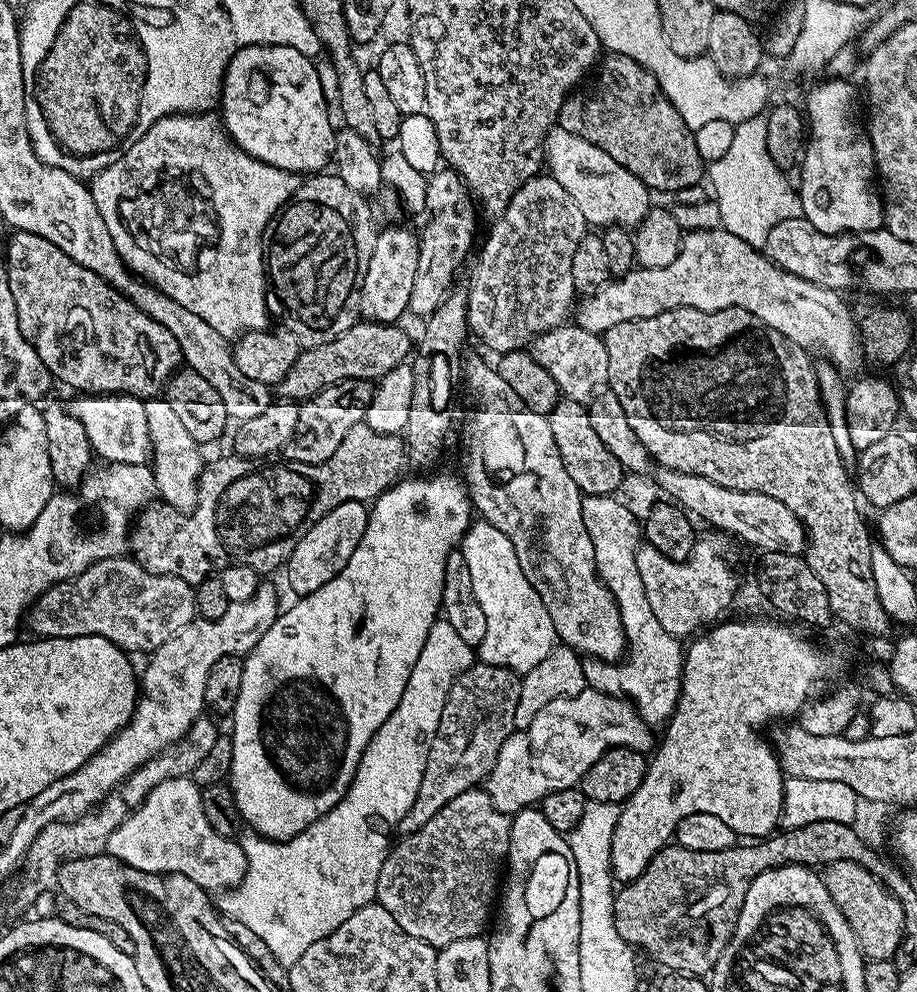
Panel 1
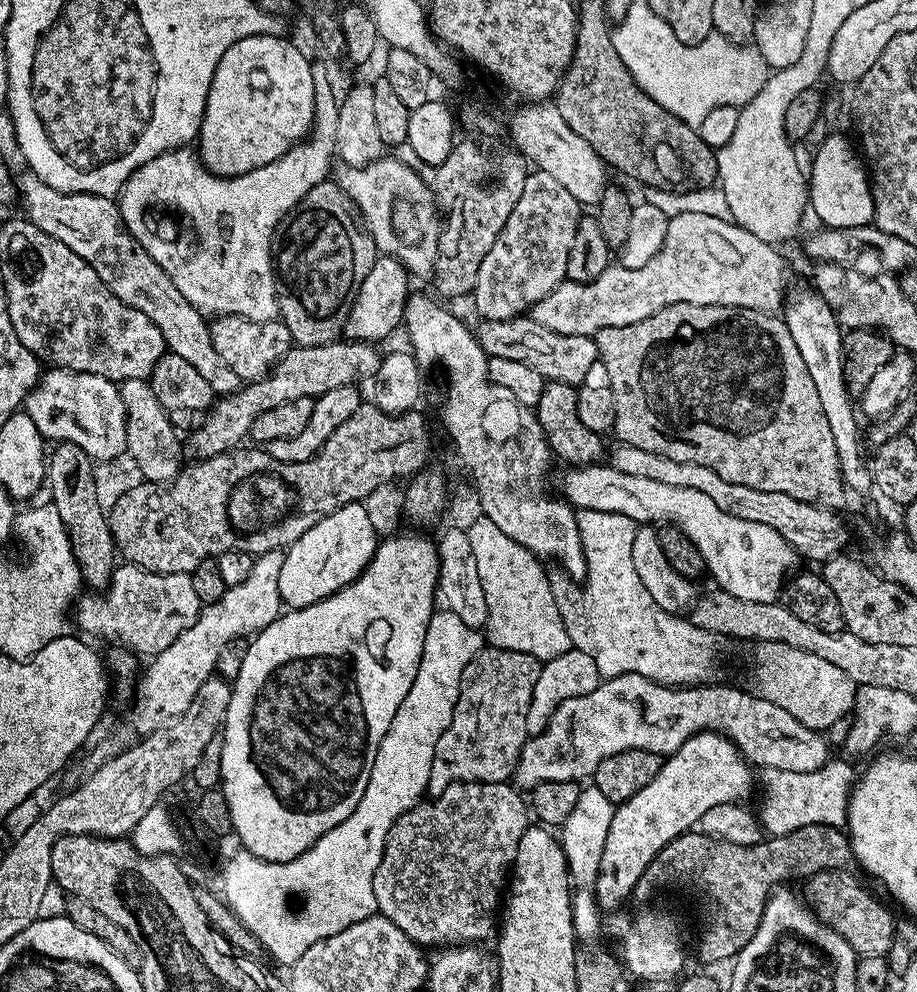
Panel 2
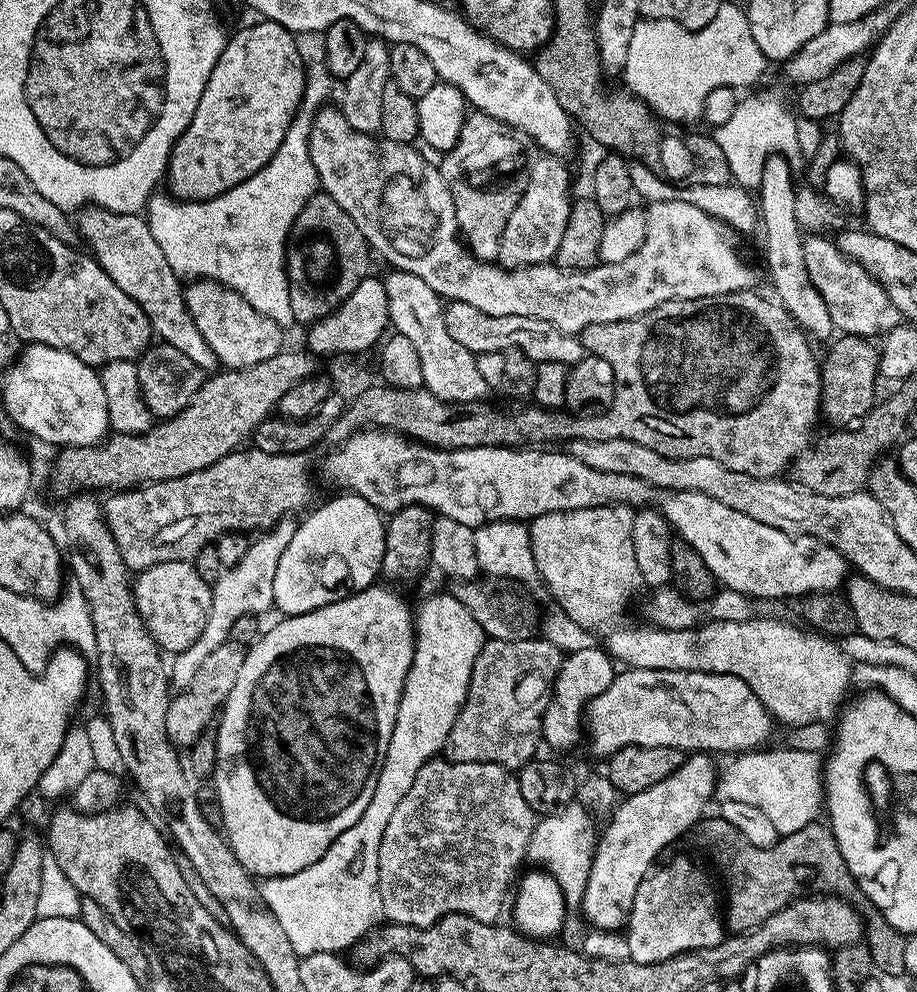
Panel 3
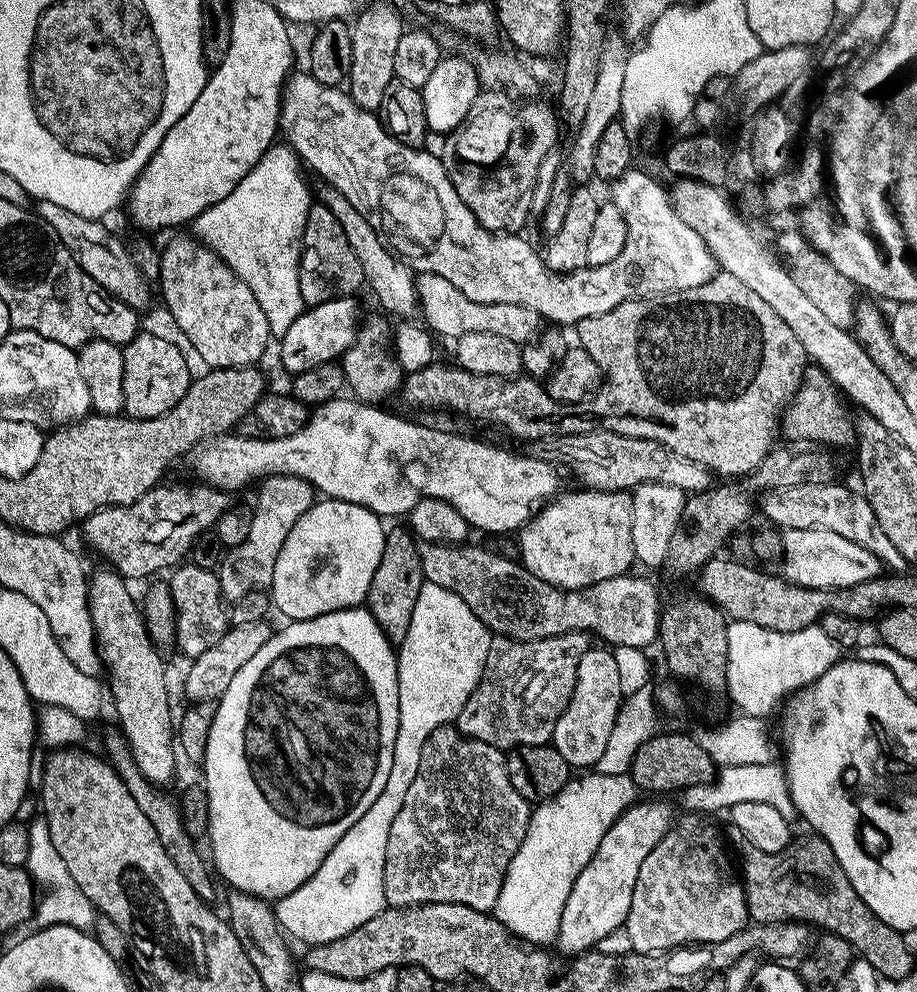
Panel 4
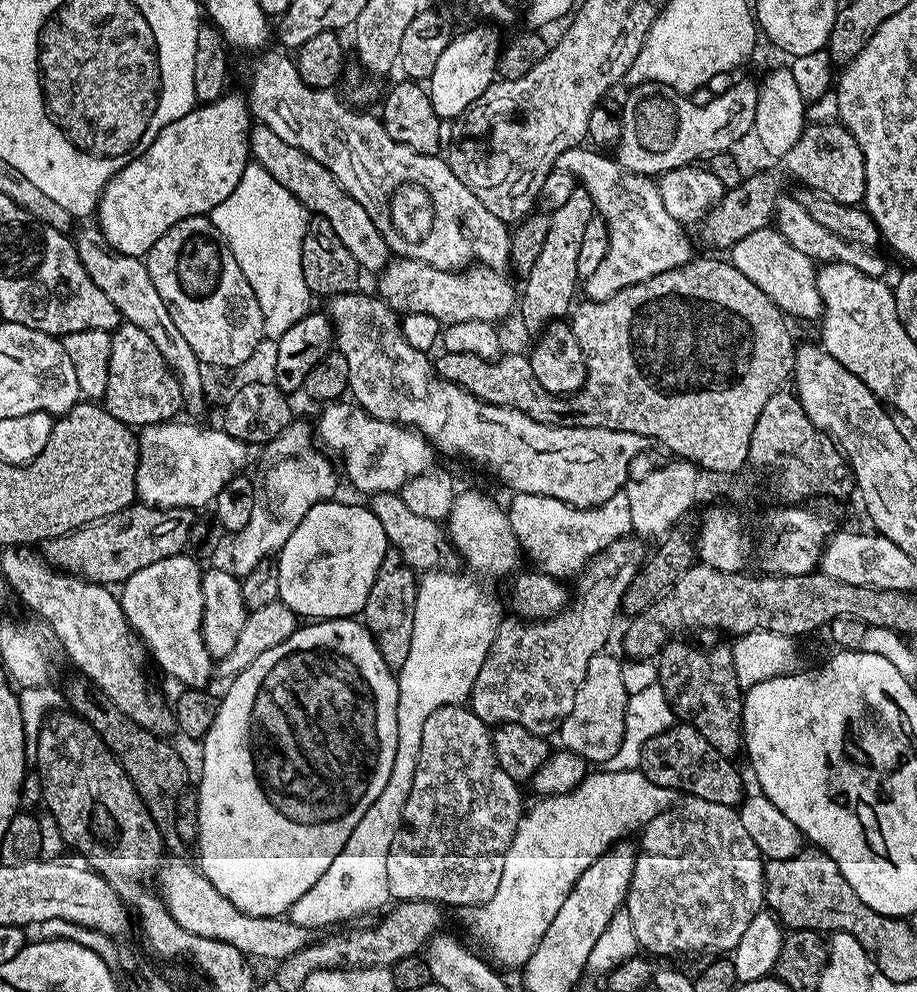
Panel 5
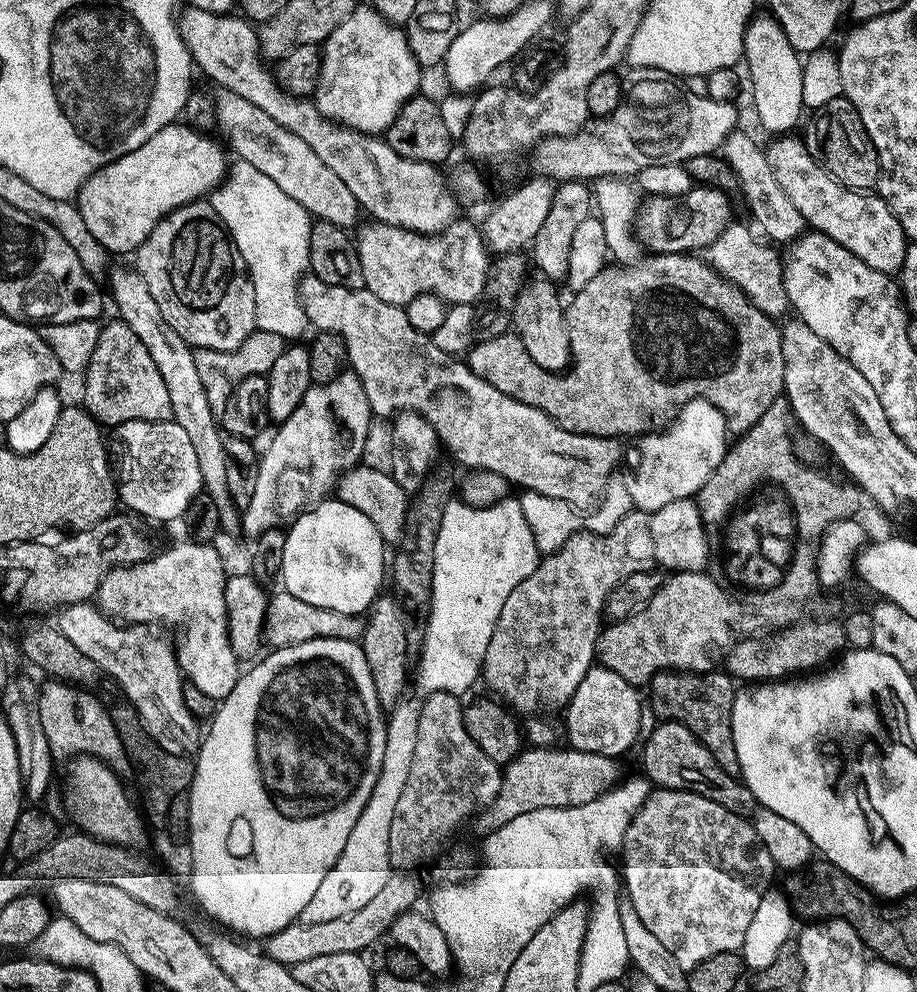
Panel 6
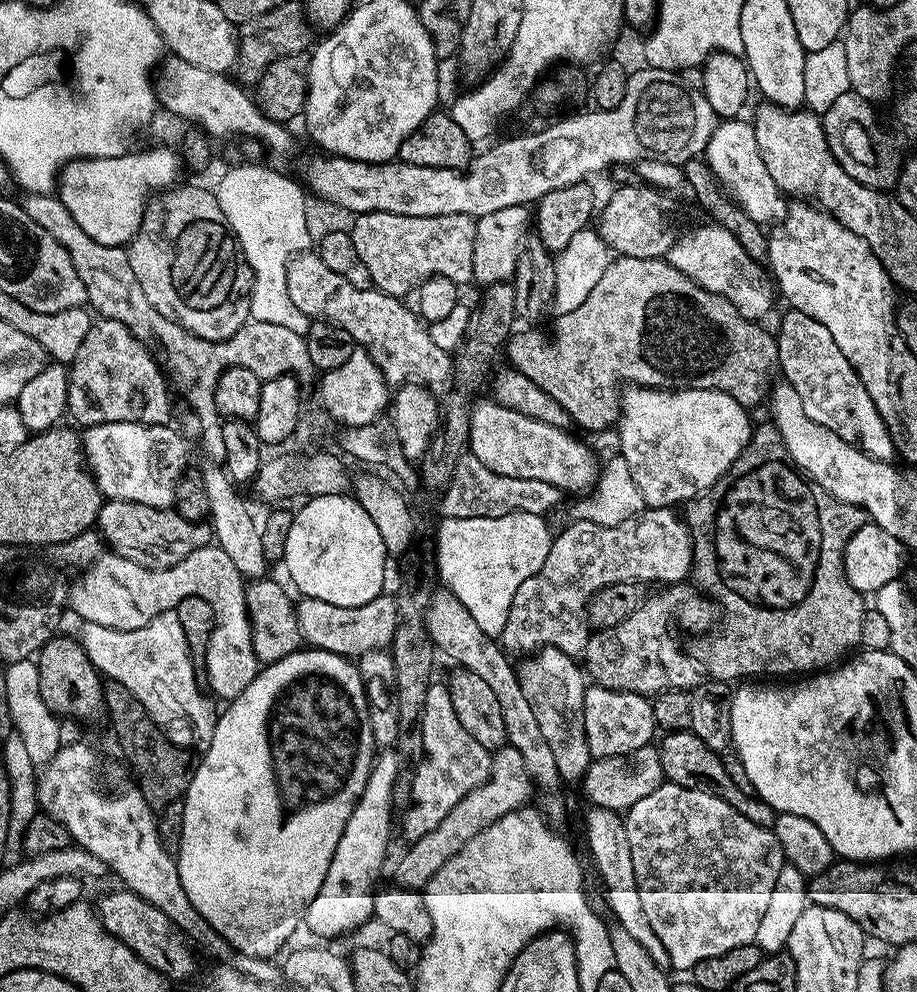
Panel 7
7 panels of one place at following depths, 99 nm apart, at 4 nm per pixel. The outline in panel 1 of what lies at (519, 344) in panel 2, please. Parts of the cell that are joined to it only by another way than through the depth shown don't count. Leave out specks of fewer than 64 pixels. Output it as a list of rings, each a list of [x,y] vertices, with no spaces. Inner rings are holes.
[[[575,326],[550,329],[536,336],[530,343],[534,362],[554,378],[560,387],[561,397],[585,406],[592,403],[593,396],[601,391],[608,382],[608,359],[603,339],[595,332],[587,332]]]

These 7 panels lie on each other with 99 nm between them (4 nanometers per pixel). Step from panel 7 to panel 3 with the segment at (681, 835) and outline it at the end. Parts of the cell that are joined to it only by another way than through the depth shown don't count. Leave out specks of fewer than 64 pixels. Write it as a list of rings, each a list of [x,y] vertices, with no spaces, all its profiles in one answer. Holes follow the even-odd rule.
[[[676,856],[673,860],[668,860],[657,863],[649,872],[646,878],[642,878],[642,882],[638,886],[638,894],[634,894],[634,906],[628,915],[628,922],[626,925],[626,937],[629,942],[629,959],[634,962],[642,962],[643,964],[653,964],[654,962],[662,962],[669,960],[675,956],[681,956],[684,952],[696,952],[699,948],[713,948],[723,942],[726,935],[726,920],[722,915],[722,900],[716,897],[716,888],[712,885],[712,880],[691,860],[688,856]]]

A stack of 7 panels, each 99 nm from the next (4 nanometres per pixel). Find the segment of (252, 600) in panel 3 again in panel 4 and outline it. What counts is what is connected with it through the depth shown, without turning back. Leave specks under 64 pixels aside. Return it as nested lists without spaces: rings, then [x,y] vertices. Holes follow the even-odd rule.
[[[266,476],[259,488],[260,493],[257,494],[256,504],[252,508],[250,538],[246,538],[242,546],[231,549],[221,559],[218,569],[220,588],[228,602],[238,601],[251,591],[264,590],[271,585],[274,562],[278,562],[278,554],[290,530],[294,530],[294,522],[298,522],[298,518],[302,518],[302,514],[306,514],[306,510],[314,503],[312,485],[297,476]]]

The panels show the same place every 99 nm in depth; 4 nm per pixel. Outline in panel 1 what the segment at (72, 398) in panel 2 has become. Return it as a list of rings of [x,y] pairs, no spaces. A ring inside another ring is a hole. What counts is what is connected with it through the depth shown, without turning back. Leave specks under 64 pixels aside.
[[[80,394],[70,404],[70,411],[86,430],[93,453],[112,464],[147,465],[152,459],[150,430],[146,427],[146,406],[139,396],[115,394]]]

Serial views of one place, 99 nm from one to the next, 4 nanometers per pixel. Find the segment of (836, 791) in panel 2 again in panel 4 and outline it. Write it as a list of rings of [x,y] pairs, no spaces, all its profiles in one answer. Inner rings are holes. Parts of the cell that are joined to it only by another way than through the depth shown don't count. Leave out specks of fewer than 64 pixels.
[[[777,763],[768,765],[755,764],[749,766],[721,767],[711,783],[690,786],[679,791],[680,806],[688,814],[709,815],[720,810],[730,810],[734,805],[743,802],[763,802],[774,807],[783,817],[793,819],[796,811],[790,798],[787,777],[783,767]]]

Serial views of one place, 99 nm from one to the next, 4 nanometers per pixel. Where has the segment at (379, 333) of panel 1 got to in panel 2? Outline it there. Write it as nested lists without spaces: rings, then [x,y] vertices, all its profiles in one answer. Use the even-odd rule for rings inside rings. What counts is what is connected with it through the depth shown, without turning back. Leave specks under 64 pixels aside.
[[[343,338],[318,346],[294,346],[268,375],[245,383],[235,394],[221,395],[213,403],[206,419],[191,433],[193,450],[200,458],[231,452],[249,439],[258,414],[274,410],[274,406],[282,406],[282,402],[294,402],[294,398],[318,398],[338,386],[359,385],[360,380],[371,381],[380,365],[382,352],[378,349],[376,344],[368,344],[364,340]]]

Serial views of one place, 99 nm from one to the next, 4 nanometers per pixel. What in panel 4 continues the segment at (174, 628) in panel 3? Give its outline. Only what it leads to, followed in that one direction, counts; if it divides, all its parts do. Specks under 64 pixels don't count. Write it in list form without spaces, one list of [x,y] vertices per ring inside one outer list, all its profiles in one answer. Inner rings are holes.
[[[184,562],[172,574],[170,591],[176,607],[174,644],[175,647],[180,647],[188,658],[194,658],[198,654],[210,650],[210,646],[214,646],[214,642],[218,642],[218,638],[222,638],[222,634],[228,631],[230,627],[229,609],[226,607],[224,592],[220,588],[219,575],[213,569]]]

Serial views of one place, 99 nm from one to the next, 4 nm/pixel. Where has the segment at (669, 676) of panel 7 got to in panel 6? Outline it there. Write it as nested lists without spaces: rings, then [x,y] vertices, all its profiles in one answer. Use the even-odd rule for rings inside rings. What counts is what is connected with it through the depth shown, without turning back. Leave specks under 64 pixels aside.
[[[677,571],[671,578],[661,583],[646,610],[609,623],[600,633],[596,643],[599,663],[626,678],[626,682],[647,685],[660,672],[669,670],[703,674],[709,671],[712,647],[727,649],[733,643],[729,623],[734,607],[724,598],[724,593],[697,572]]]

